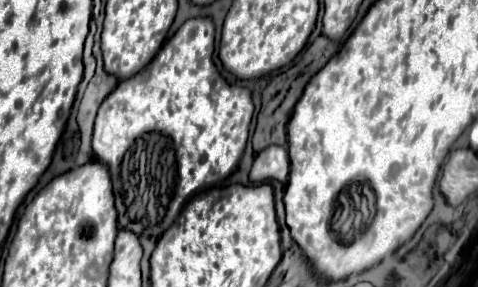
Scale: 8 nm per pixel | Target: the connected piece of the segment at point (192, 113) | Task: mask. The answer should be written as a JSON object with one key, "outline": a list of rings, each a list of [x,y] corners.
{"outline":[[[210,17],[188,19],[176,33],[170,37],[158,55],[132,79],[120,81],[118,87],[102,101],[96,123],[92,149],[98,161],[106,163],[110,169],[118,225],[134,231],[136,235],[160,237],[172,221],[178,217],[188,199],[196,193],[202,193],[226,179],[238,165],[246,141],[248,129],[254,115],[254,105],[250,91],[246,87],[228,85],[218,73],[214,61],[214,23]]]}

